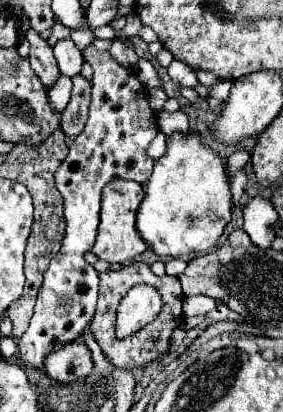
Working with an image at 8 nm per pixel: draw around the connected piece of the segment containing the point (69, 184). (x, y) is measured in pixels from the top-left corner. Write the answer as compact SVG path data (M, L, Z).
M87 47L83 57L93 65L89 119L83 133L73 139L67 157L55 171L55 185L65 201L65 237L59 253L51 259L49 269L45 271L31 323L17 343L23 367L39 371L43 371L47 353L73 343L93 319L99 277L95 267L85 261L85 253L95 245L101 189L113 179L137 181L143 185L153 171L153 161L145 155L145 149L159 133L159 117L149 107L145 95L147 89L139 81L135 69L119 65L109 51L95 51L93 47Z

